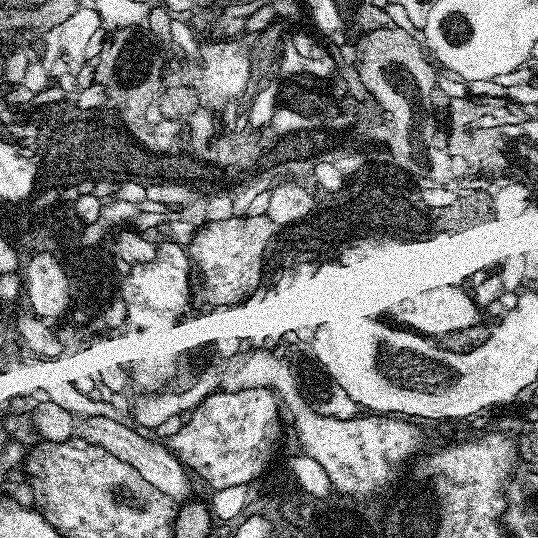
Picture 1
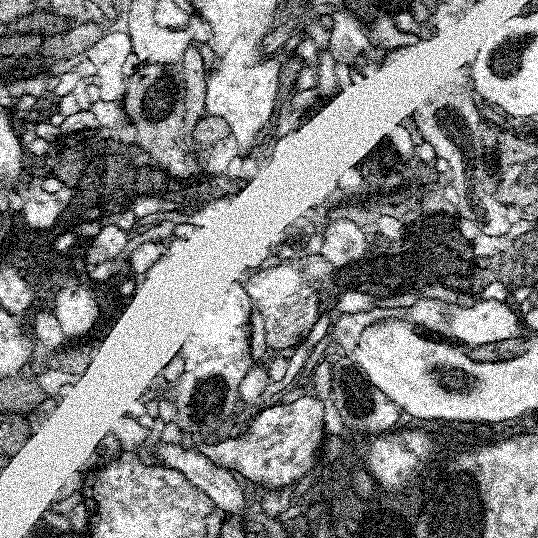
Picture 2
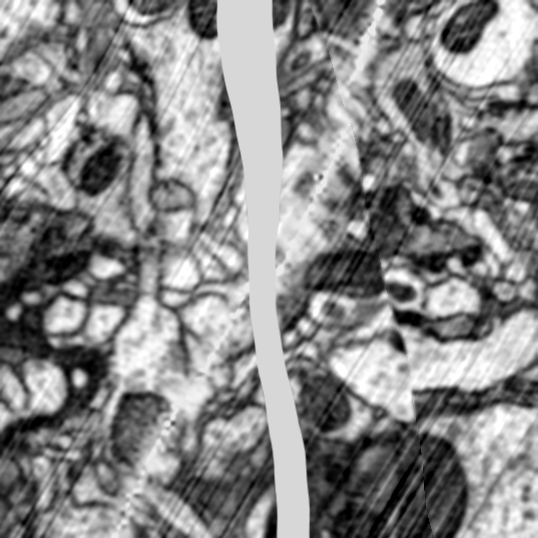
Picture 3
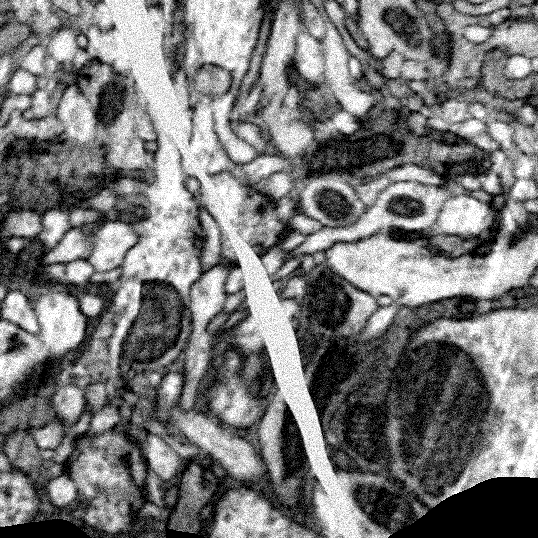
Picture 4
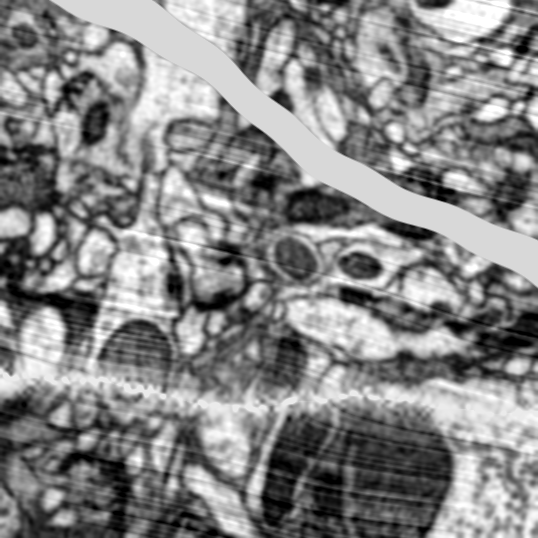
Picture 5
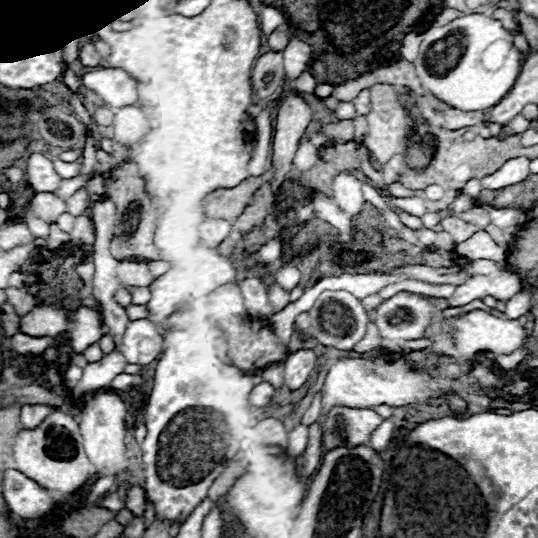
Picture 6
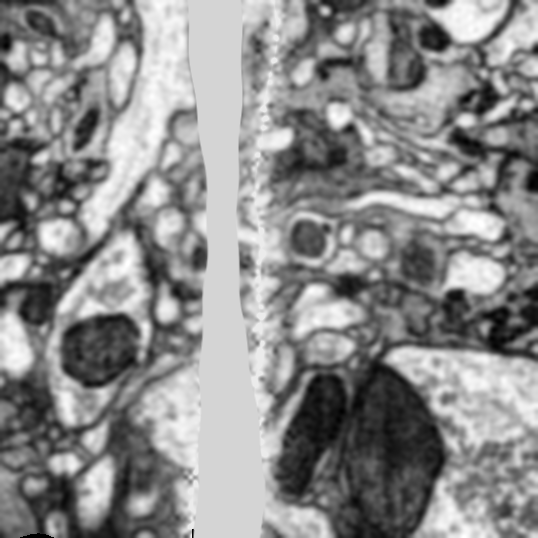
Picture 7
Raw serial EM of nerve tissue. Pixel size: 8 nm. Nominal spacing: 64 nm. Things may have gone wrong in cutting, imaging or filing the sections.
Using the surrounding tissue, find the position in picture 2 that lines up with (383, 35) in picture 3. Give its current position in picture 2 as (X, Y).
(397, 32)

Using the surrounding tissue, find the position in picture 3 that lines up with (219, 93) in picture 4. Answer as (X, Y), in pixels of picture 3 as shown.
(191, 214)

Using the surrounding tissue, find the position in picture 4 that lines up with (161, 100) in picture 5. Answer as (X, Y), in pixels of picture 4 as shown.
(197, 45)

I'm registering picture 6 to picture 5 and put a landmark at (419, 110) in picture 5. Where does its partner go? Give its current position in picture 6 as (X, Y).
(436, 182)

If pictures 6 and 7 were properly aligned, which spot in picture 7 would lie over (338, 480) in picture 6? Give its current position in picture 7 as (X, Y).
(313, 400)

